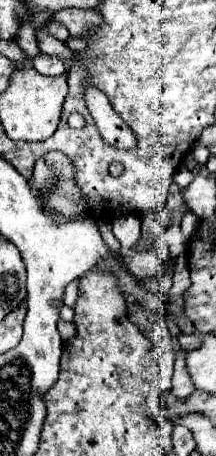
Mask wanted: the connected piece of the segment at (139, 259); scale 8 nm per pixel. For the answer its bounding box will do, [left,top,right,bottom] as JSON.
[120,247,162,279]

